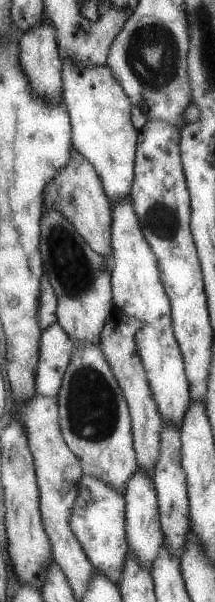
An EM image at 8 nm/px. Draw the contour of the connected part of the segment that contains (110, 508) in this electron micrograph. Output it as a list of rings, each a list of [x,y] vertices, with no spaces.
[[[82,475],[77,486],[77,495],[70,511],[68,527],[78,539],[80,547],[93,567],[102,575],[106,575],[112,583],[118,584],[118,577],[122,573],[122,563],[128,553],[124,524],[124,496],[114,487],[108,487],[104,481]]]

